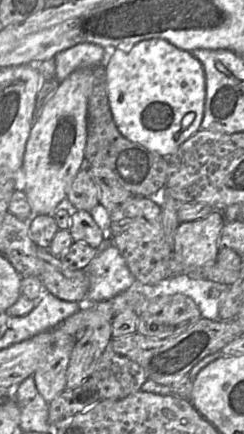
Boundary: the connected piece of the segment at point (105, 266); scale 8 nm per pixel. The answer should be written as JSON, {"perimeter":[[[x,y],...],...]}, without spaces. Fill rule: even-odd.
{"perimeter":[[[113,244],[98,251],[83,271],[90,282],[85,297],[89,302],[109,300],[127,290],[135,281],[124,258]]]}

